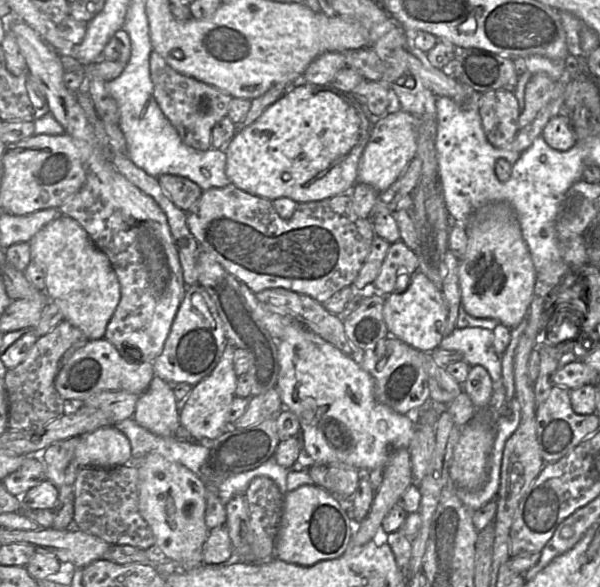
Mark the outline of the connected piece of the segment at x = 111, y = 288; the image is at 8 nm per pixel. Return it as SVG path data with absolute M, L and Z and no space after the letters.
M61 215L29 241L31 260L45 273L45 291L63 313L64 319L79 328L88 340L102 339L120 301L120 284L108 257L92 242L73 218Z

